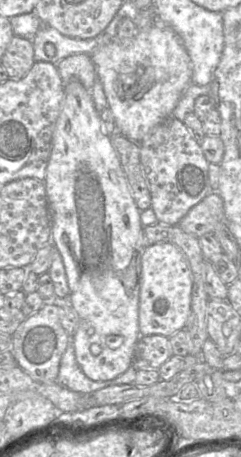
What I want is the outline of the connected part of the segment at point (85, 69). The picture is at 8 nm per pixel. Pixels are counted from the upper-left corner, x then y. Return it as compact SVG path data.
M89 53L68 56L57 64L57 69L64 85L78 80L87 90L92 89L97 76Z

